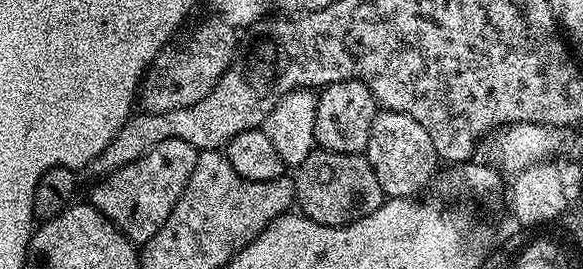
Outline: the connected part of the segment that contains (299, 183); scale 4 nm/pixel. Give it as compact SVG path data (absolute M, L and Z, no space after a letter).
M324 149L312 151L304 162L296 167L293 193L300 215L319 222L320 225L333 227L341 227L374 213L385 200L378 178L364 155L342 156L338 152L327 152Z

